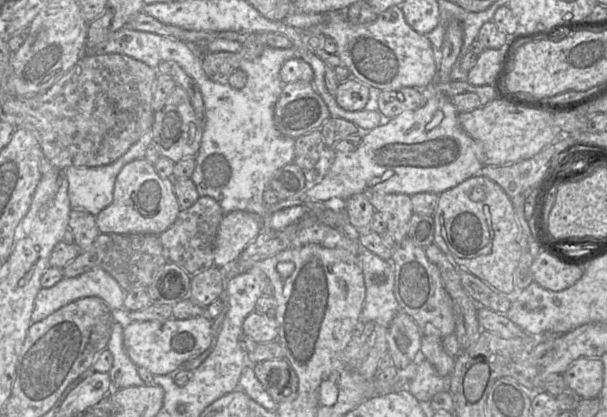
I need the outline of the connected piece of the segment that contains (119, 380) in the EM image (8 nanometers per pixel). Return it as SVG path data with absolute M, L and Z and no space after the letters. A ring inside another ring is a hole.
M114 322L107 349L113 356L113 364L108 374L111 388L118 390L131 386L147 385L139 376L137 366L131 361L123 344L123 329L120 322Z

